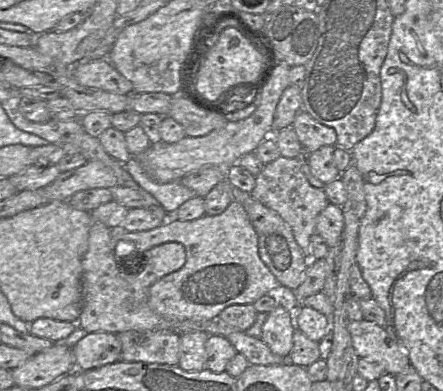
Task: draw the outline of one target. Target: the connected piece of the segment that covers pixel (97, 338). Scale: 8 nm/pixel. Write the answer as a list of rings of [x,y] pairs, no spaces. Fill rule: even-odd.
[[[91,332],[72,347],[72,353],[76,370],[99,368],[121,359],[121,342],[116,334]]]

